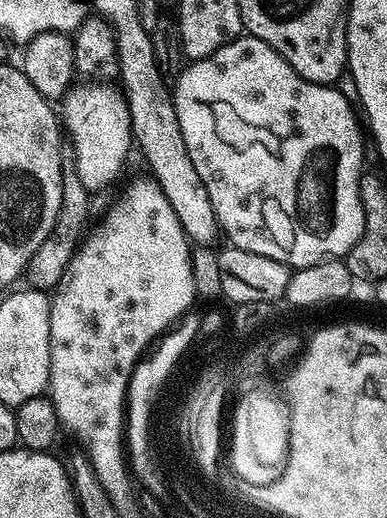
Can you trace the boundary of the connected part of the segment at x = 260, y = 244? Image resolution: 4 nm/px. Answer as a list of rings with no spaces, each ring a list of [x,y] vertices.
[[[242,36],[234,42],[228,42],[211,56],[190,61],[181,73],[176,75],[171,91],[187,152],[195,166],[195,172],[199,172],[199,180],[203,180],[207,188],[207,196],[211,196],[220,233],[224,237],[226,234],[233,241],[230,242],[232,249],[255,252],[255,256],[267,256],[290,268],[300,268],[344,259],[349,250],[355,248],[359,236],[363,236],[363,204],[359,196],[359,180],[366,165],[367,142],[366,139],[361,139],[358,115],[354,114],[345,97],[337,89],[329,84],[309,82],[306,78],[300,78],[295,68],[291,68],[291,64],[287,64],[285,57],[275,48],[271,48],[271,44],[252,36]]]

